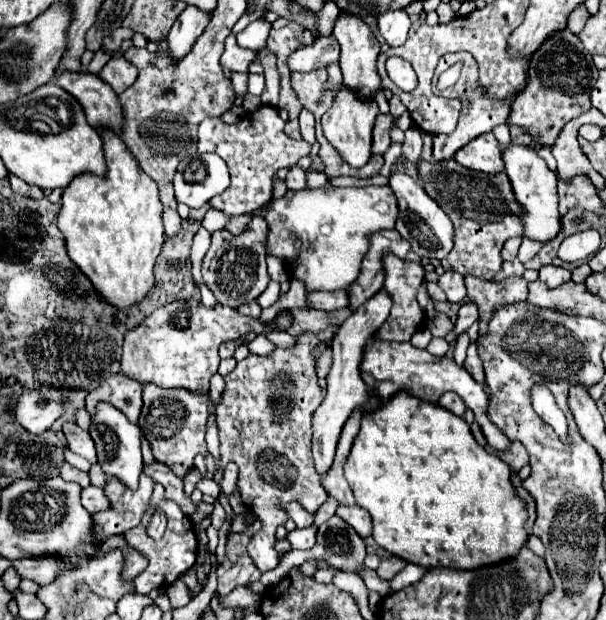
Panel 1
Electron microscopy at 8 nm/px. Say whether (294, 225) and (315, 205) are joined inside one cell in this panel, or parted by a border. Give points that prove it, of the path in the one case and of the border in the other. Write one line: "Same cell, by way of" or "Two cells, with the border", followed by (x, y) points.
Same cell, by way of (304, 216)

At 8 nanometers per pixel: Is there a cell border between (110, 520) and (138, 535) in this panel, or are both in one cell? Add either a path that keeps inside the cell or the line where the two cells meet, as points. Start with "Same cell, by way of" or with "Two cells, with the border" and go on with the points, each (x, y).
Two cells, with the border (124, 534), (126, 531), (140, 526), (147, 509), (151, 506), (150, 501), (155, 483)

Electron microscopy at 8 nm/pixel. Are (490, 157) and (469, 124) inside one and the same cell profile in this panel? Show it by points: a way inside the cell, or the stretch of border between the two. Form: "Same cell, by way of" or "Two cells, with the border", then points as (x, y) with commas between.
Two cells, with the border (454, 158), (464, 145), (468, 145), (468, 143), (471, 143), (476, 137), (484, 133), (492, 132)

